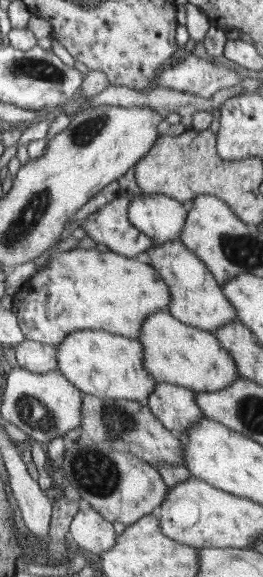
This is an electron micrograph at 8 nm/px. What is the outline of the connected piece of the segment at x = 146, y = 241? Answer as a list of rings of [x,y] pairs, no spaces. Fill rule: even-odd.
[[[123,194],[119,195],[88,215],[78,234],[89,236],[96,243],[103,243],[111,252],[135,258],[135,255],[148,251],[153,240],[127,221],[125,201],[129,199],[123,199]]]

